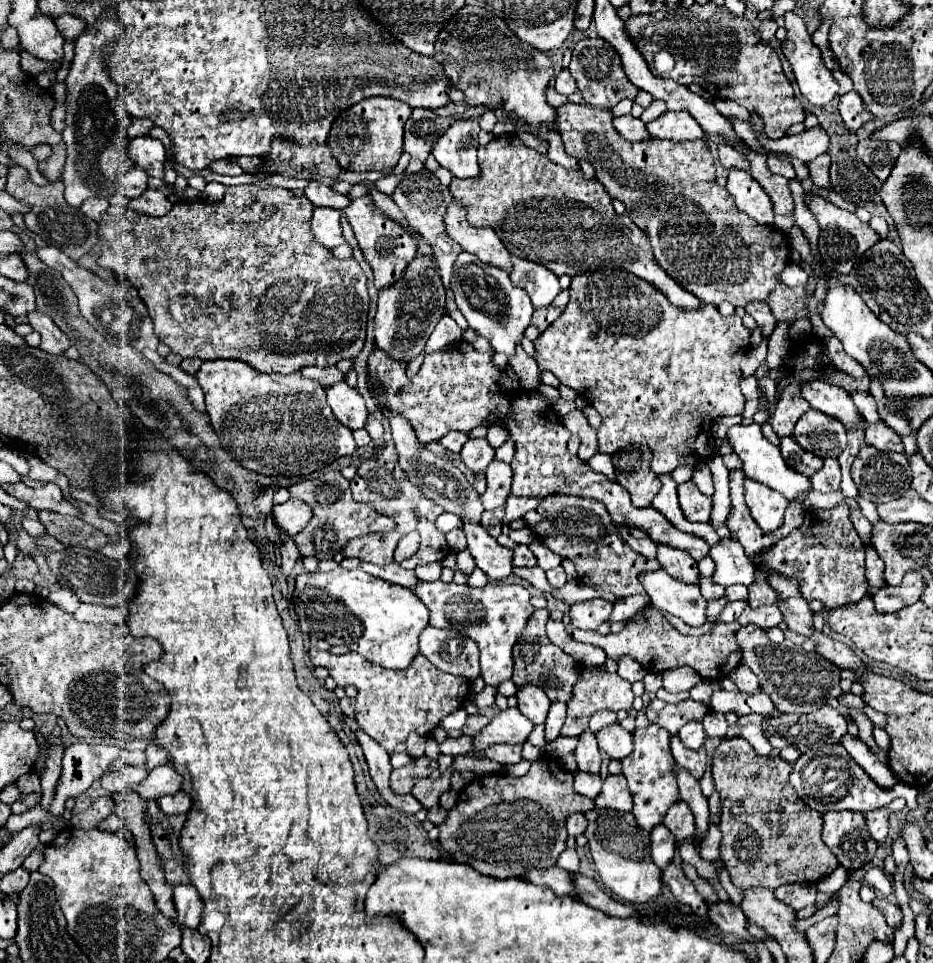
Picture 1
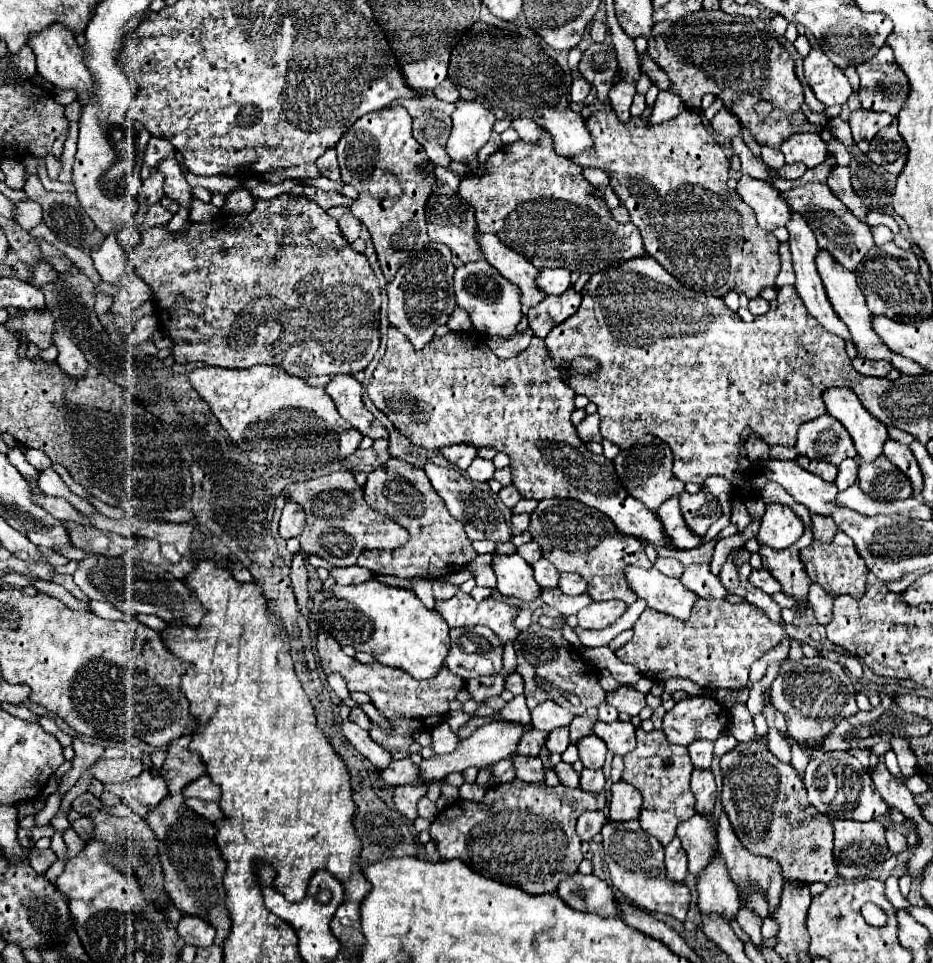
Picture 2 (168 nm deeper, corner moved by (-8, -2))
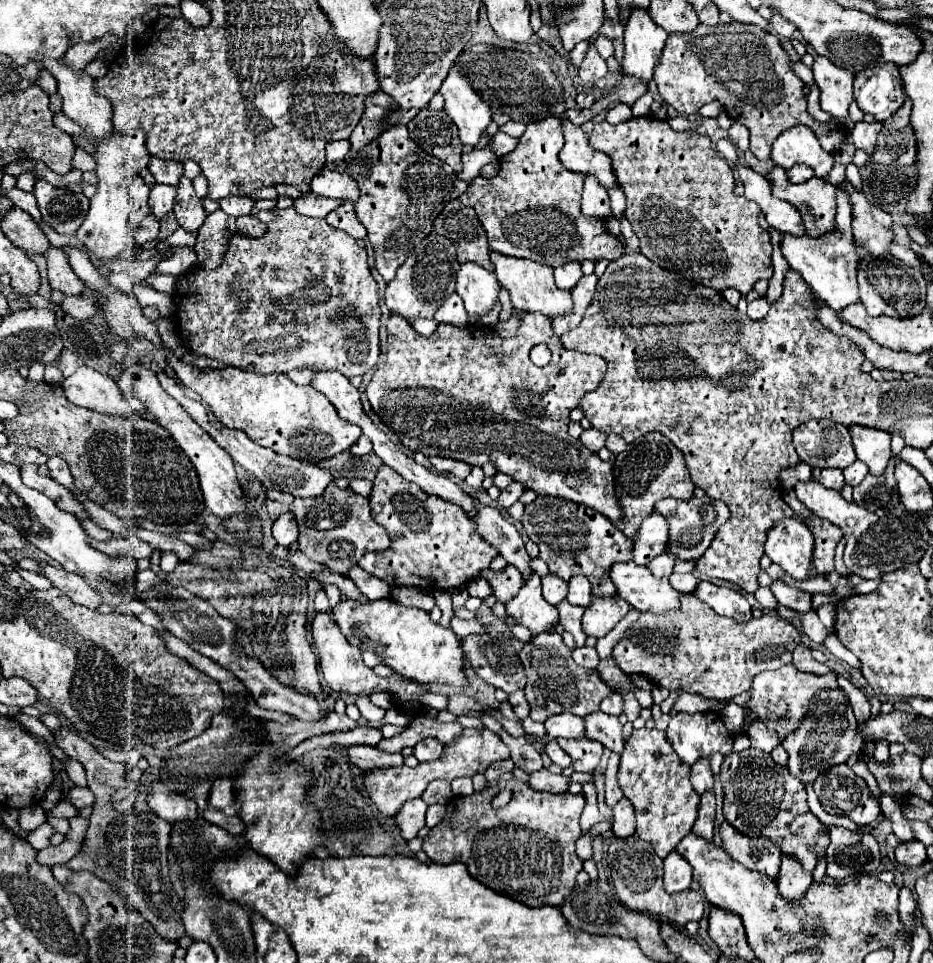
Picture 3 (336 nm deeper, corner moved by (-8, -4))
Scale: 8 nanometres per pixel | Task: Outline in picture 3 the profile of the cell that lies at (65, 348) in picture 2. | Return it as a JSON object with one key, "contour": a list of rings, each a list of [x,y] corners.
{"contour":[[[81,367],[77,369],[77,373],[73,373],[71,377],[67,377],[63,381],[63,391],[67,395],[67,399],[79,407],[87,407],[91,411],[99,411],[99,413],[107,413],[107,415],[121,415],[121,417],[141,417],[141,419],[147,419],[147,421],[157,421],[145,407],[143,403],[135,401],[135,399],[127,399],[121,391],[119,391],[119,385],[109,377],[109,375],[103,375],[95,369],[89,369],[89,367]]]}

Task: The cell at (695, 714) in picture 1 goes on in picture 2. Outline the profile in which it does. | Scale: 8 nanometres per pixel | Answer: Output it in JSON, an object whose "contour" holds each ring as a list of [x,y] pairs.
{"contour":[[[685,697],[663,717],[663,733],[675,745],[695,739],[715,741],[729,725],[729,711],[713,697]]]}

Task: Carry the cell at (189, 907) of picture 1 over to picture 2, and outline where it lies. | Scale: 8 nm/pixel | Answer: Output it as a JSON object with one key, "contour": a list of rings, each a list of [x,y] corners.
{"contour":[[[181,917],[177,923],[177,933],[187,945],[195,947],[209,947],[215,939],[215,927],[197,917]]]}

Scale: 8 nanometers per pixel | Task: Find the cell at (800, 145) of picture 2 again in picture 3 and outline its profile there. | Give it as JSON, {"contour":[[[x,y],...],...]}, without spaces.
{"contour":[[[795,125],[775,139],[771,145],[771,161],[783,169],[805,163],[817,177],[827,177],[835,165],[833,155],[821,149],[815,133],[805,125]]]}

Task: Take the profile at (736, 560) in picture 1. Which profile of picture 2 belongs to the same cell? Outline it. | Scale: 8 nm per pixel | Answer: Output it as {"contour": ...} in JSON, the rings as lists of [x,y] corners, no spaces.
{"contour":[[[753,569],[751,571],[751,575],[749,575],[749,581],[751,581],[751,585],[755,585],[755,587],[759,587],[761,591],[765,591],[765,593],[777,593],[777,591],[781,591],[781,585],[779,585],[779,581],[775,581],[773,577],[771,577],[771,573],[767,573],[767,569]]]}

